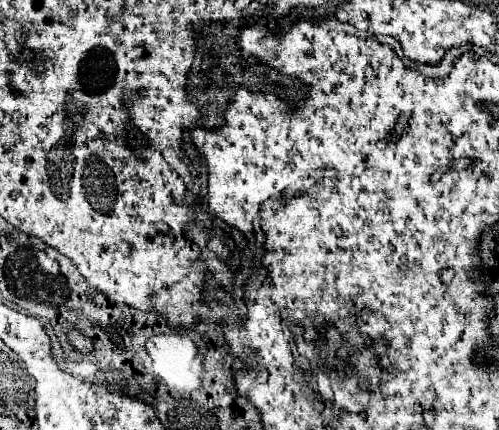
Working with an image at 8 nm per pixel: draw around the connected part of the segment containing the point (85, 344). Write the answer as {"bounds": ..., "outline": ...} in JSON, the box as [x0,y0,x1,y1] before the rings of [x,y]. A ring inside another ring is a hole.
{"bounds":[68,330,92,352],"outline":[[[70,330],[68,336],[70,336],[70,344],[76,350],[80,350],[80,352],[90,352],[92,350],[92,340],[86,338],[86,336],[82,336],[78,330]]]}

